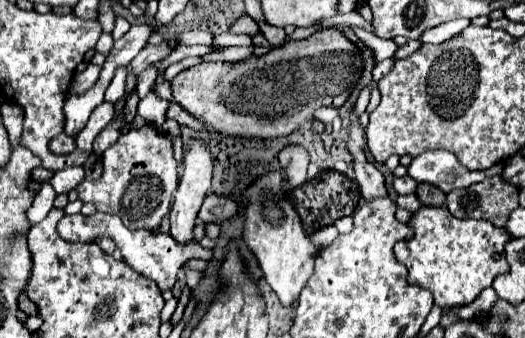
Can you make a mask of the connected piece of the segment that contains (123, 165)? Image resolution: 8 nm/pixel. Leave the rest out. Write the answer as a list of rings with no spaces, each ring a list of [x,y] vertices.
[[[142,126],[142,128],[130,128],[126,134],[120,136],[120,140],[116,144],[112,144],[104,154],[102,154],[102,176],[98,180],[84,180],[76,186],[78,192],[78,200],[92,202],[96,206],[98,212],[106,212],[106,214],[116,214],[122,218],[124,226],[130,230],[156,230],[160,228],[160,220],[168,214],[170,210],[170,200],[172,194],[176,192],[178,186],[178,176],[176,176],[176,160],[174,160],[174,152],[172,152],[172,142],[168,138],[164,138],[164,134],[154,128],[154,126]]]

